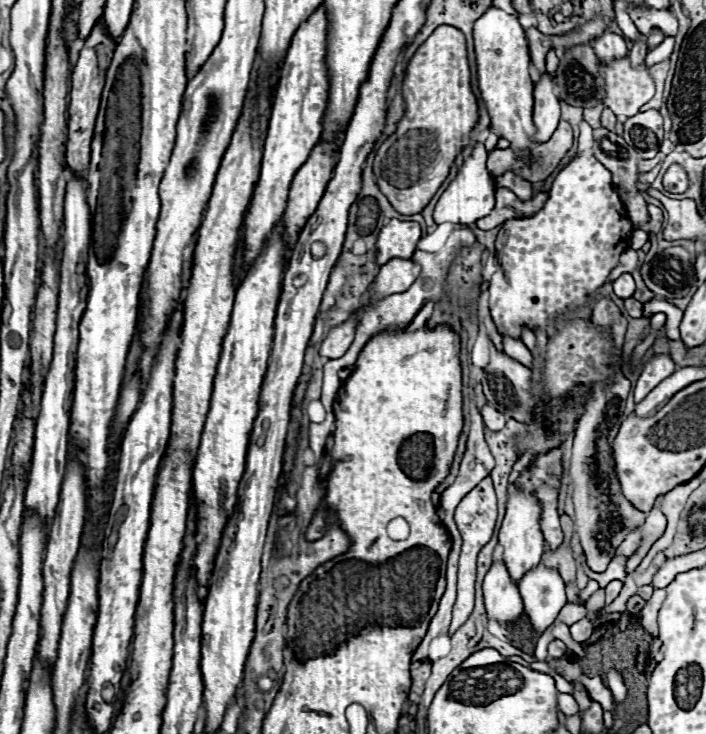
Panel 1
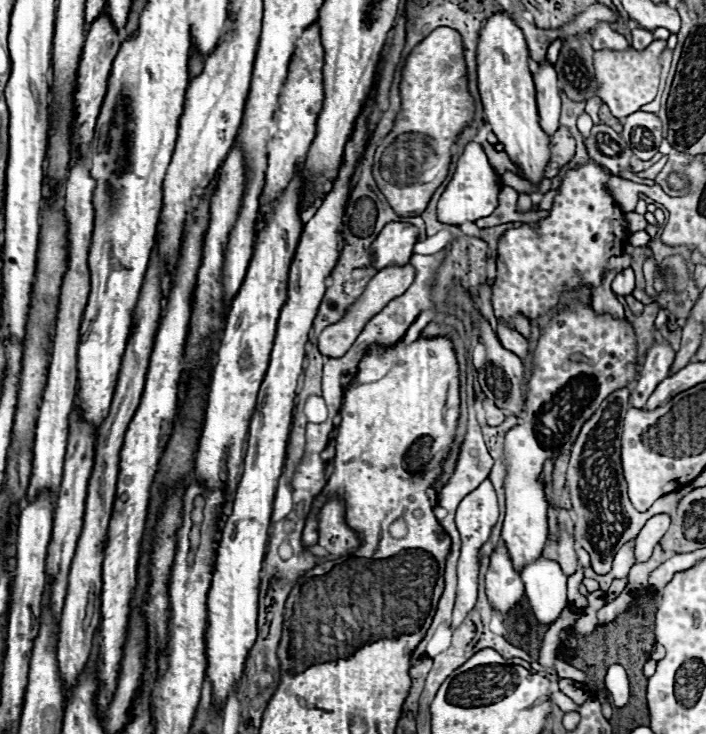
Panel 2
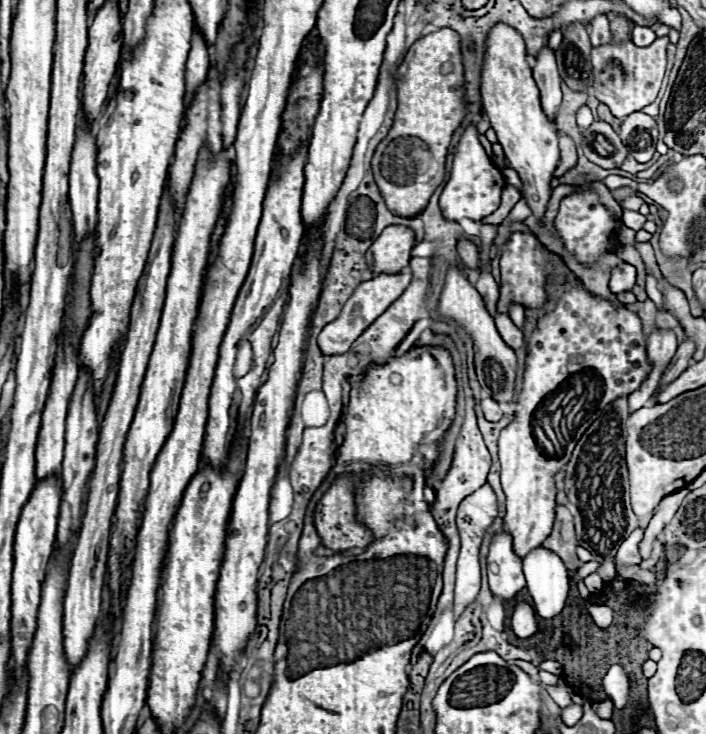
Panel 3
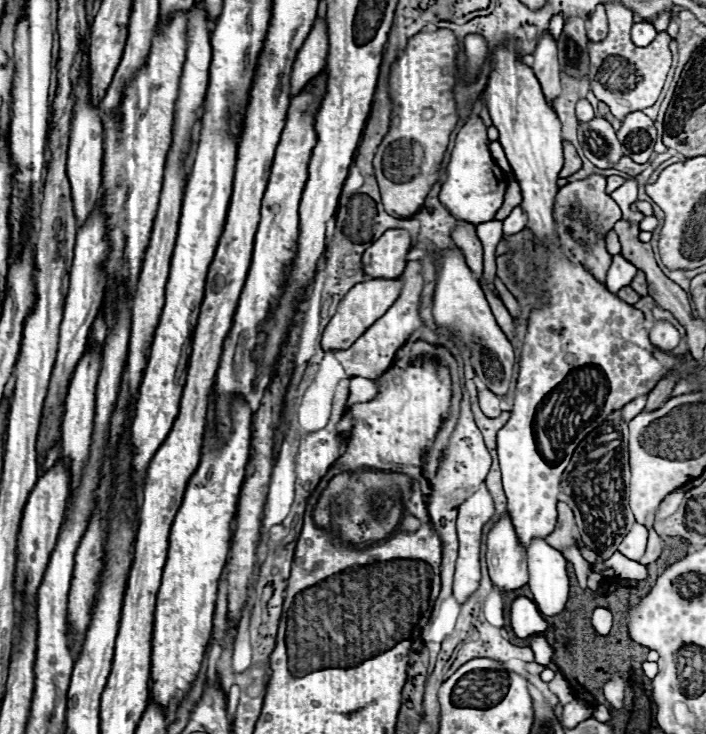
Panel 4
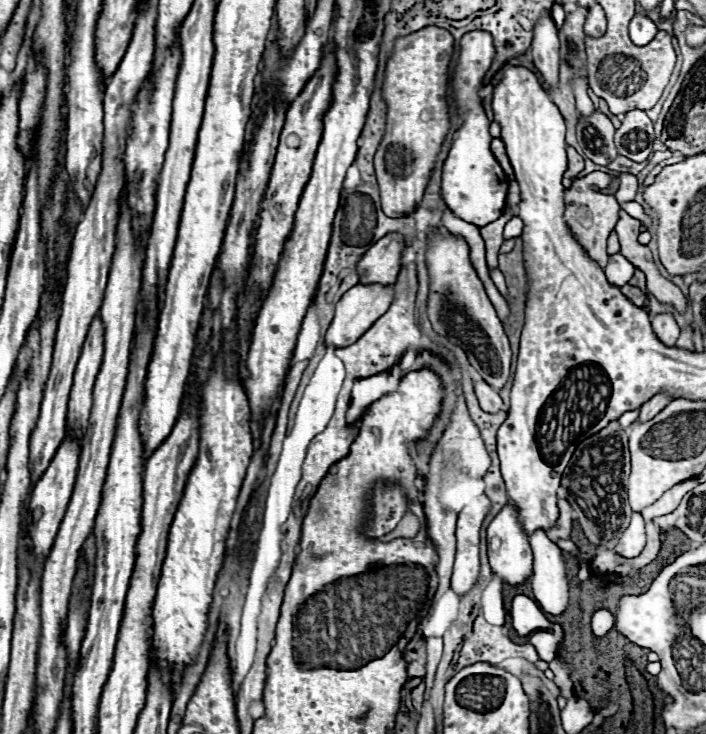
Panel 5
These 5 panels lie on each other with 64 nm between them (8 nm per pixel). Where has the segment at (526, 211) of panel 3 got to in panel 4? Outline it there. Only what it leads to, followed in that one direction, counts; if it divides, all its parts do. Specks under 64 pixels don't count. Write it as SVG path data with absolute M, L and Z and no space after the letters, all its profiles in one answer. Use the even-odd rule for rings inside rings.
M516 206L514 210L512 210L512 214L504 220L504 234L506 236L510 236L510 234L516 234L516 232L520 232L526 224L526 216L524 216L524 212L522 212L522 208L520 206Z

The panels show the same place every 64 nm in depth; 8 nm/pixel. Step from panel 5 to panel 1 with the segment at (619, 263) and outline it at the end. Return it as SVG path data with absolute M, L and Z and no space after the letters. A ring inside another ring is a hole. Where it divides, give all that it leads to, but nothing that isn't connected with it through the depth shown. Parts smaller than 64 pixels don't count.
M622 274L618 280L614 280L614 292L616 292L616 296L620 296L620 298L630 298L632 294L634 294L634 290L636 290L636 286L634 286L634 278L632 278L632 274Z

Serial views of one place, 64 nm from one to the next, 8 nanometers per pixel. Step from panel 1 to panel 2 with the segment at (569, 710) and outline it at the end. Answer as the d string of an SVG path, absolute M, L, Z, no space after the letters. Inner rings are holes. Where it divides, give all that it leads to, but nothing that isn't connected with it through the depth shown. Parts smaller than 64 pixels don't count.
M559 690L553 692L551 695L552 701L563 711L579 711L579 706L576 706L574 702L565 694L560 692Z

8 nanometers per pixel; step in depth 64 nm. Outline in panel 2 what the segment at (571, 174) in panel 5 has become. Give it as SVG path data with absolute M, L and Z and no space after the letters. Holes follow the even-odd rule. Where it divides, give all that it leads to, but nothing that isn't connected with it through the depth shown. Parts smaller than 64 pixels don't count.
M558 128L558 132L552 136L552 160L546 168L546 178L554 178L560 174L562 166L566 166L574 156L576 144L574 138L566 128Z

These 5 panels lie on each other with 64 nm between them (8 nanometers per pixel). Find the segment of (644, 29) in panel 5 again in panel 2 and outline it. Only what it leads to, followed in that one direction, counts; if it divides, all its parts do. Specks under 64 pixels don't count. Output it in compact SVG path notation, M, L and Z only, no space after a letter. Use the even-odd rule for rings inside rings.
M634 28L632 30L632 46L636 50L644 50L652 40L654 40L654 36L652 36L650 30L644 30L644 28Z

